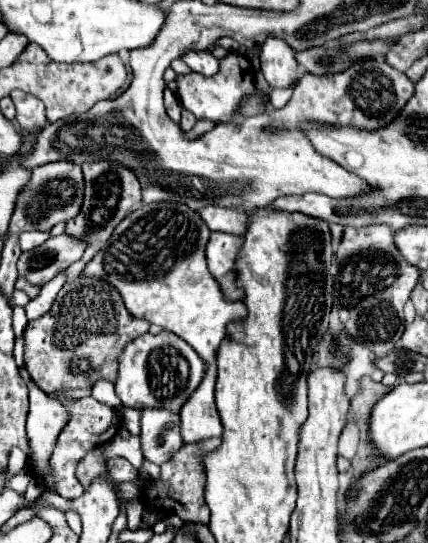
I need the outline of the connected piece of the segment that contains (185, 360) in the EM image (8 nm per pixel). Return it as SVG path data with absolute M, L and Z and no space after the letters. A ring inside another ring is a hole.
M160 331L158 335L144 333L132 339L118 357L118 377L116 377L116 395L124 407L132 409L172 409L174 413L186 403L190 393L198 387L206 373L206 363L194 353L194 349L170 331Z

